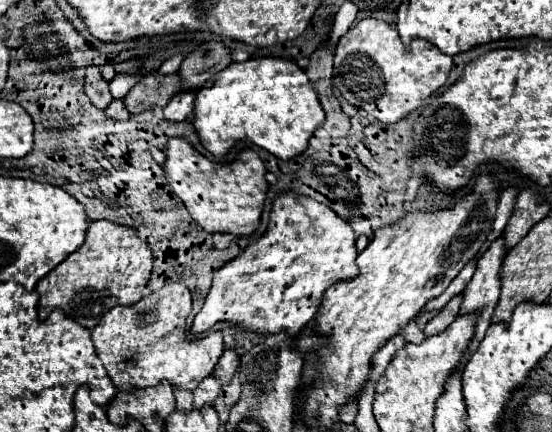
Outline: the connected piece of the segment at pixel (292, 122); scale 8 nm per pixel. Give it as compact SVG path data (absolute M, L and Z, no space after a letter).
M257 57L231 63L197 91L193 123L201 143L217 157L223 157L225 147L231 147L235 141L263 147L283 161L303 153L313 131L325 121L313 85L305 69L287 59Z

